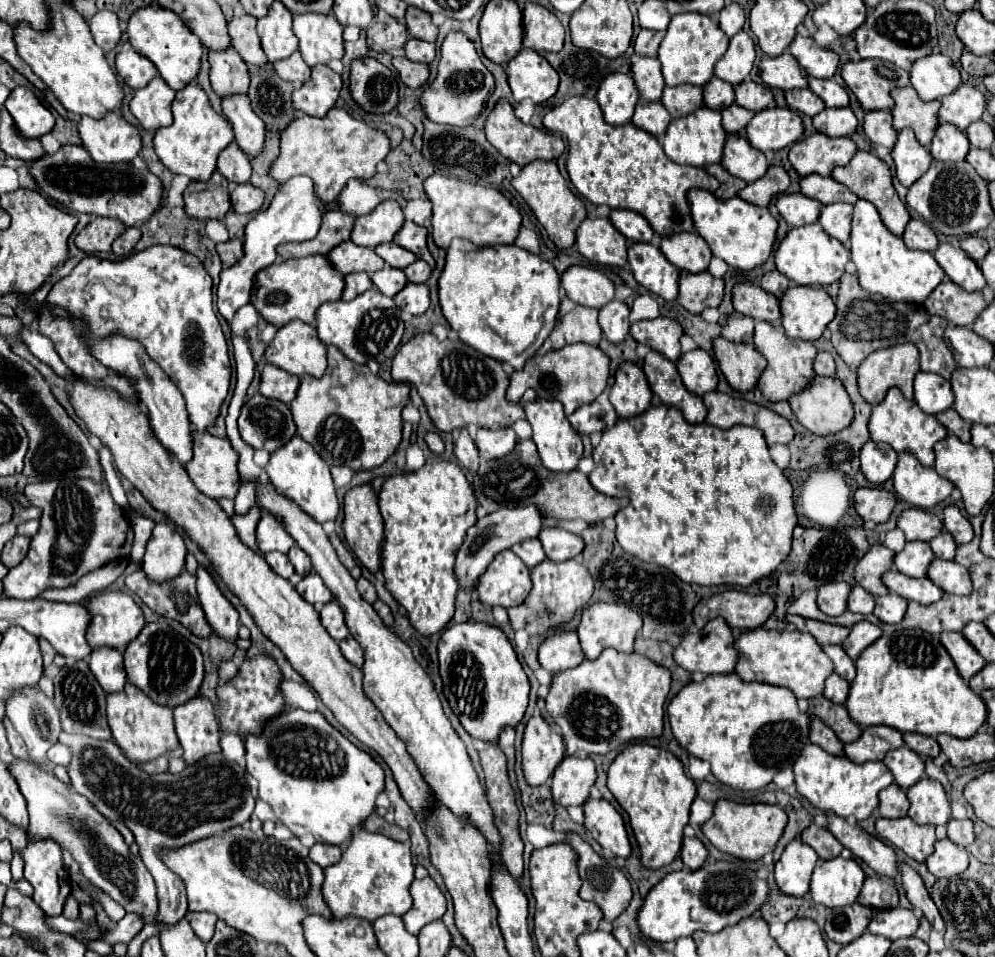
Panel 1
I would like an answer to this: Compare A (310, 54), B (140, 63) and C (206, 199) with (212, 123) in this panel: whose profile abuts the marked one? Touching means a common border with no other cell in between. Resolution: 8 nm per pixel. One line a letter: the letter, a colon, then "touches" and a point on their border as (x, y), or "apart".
A: apart
B: apart
C: touches (205, 180)

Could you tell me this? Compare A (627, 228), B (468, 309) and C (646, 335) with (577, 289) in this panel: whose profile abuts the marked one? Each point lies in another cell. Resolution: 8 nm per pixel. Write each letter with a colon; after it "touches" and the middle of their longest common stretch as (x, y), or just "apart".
A: apart
B: touches (560, 285)
C: apart

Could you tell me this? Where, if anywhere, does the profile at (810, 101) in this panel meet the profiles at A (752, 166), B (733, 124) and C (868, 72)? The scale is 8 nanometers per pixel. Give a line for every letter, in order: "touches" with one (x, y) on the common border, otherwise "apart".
A: apart
B: apart
C: apart

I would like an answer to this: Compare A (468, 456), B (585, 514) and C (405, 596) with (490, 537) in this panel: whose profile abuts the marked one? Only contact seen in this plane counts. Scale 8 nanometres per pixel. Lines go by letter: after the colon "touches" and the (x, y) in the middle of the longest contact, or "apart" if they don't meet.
A: apart
B: touches (519, 507)
C: touches (456, 552)

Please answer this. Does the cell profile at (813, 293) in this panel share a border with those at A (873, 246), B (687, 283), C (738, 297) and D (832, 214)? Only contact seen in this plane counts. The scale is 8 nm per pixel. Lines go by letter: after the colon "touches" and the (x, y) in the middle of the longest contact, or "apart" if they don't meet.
A: apart
B: apart
C: touches (779, 310)
D: apart

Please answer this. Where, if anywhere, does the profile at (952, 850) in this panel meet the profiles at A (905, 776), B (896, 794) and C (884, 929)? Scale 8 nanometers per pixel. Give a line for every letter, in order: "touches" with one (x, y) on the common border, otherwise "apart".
A: apart
B: apart
C: apart

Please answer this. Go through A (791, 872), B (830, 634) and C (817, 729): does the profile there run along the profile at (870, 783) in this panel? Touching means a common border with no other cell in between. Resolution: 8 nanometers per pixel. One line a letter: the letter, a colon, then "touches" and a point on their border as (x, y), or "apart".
A: apart
B: apart
C: touches (826, 750)

